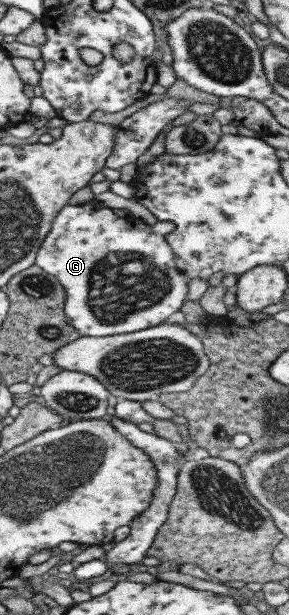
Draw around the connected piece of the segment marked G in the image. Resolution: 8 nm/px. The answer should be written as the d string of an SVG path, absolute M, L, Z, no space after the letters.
M97 200L83 203L82 205L67 204L57 213L57 216L53 219L51 230L47 233L40 249L37 251L35 265L41 267L45 272L48 272L49 275L55 276L61 283L61 286L66 290L64 311L70 323L73 325L73 328L77 329L80 336L113 336L159 326L170 320L171 314L180 310L188 297L187 284L189 280L187 275L177 268L175 256L170 244L166 241L166 237L153 232L151 225L143 223L139 218L119 217L113 212L112 208L101 206Z

